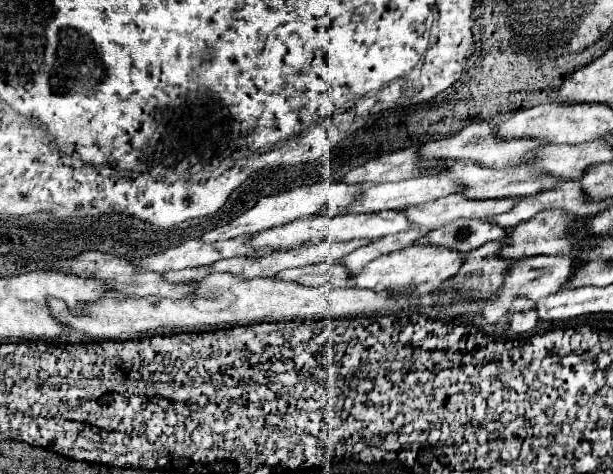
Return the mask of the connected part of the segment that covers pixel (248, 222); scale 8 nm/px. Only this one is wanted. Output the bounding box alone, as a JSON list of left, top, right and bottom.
[201,182,363,242]

